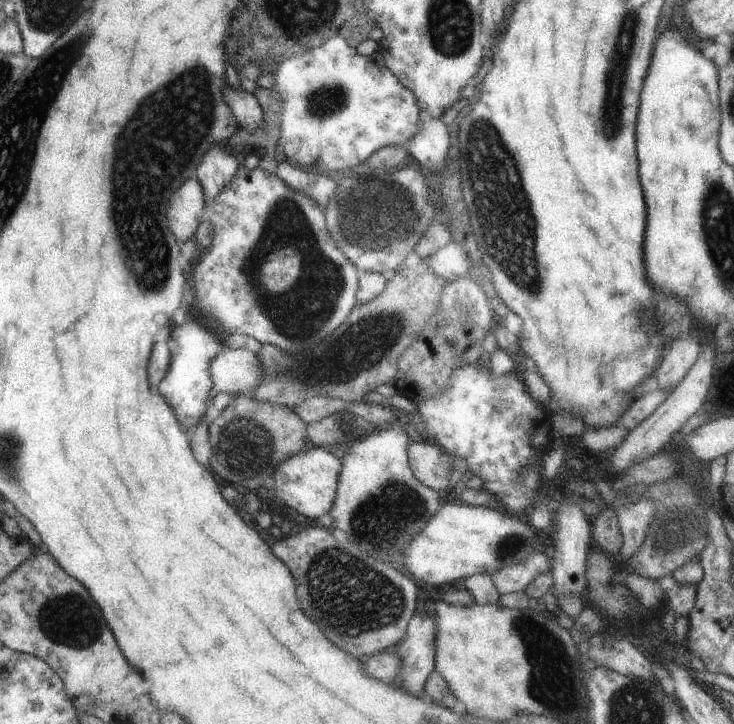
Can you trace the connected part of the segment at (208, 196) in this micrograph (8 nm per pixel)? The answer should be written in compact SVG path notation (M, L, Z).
M213 144L203 154L195 168L195 179L201 186L204 200L211 201L230 182L232 175L237 171L237 162L231 154L227 154L223 145Z

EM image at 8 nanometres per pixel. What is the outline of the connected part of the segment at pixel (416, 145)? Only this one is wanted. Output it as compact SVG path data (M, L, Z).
M418 112L419 129L406 141L406 150L422 168L439 172L445 168L445 154L449 140L442 118L429 116L427 112Z

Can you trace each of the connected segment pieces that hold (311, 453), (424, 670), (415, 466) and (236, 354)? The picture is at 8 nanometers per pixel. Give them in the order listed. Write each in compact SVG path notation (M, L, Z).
M321 447L307 448L281 460L269 476L271 494L293 508L299 515L316 521L317 518L331 509L333 505L337 478L340 472L340 460L323 450Z
M431 606L427 608L427 614L415 612L411 622L406 625L405 635L403 639L391 649L393 654L398 659L398 668L396 674L389 681L389 686L395 690L401 690L403 695L411 696L419 699L422 694L422 688L430 673L434 670L433 663L433 647L434 640L434 619L432 618Z
M409 441L406 460L413 477L426 488L439 493L449 493L447 478L452 472L452 460L436 445L427 441L413 443Z
M223 347L209 360L208 378L211 389L208 400L220 393L233 396L237 392L249 392L260 381L258 358L253 352L244 349Z

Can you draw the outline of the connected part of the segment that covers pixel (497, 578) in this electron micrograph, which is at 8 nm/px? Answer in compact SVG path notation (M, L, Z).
M533 553L524 560L503 565L491 575L499 595L523 590L524 586L540 573L550 571L550 561L543 554Z

